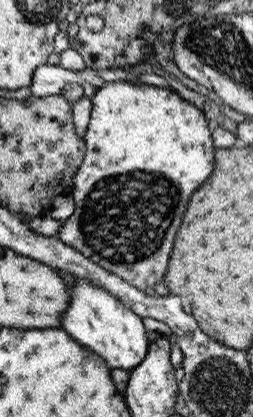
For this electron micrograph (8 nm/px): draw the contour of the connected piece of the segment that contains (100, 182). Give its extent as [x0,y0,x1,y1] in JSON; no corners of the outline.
[55,81,214,291]

